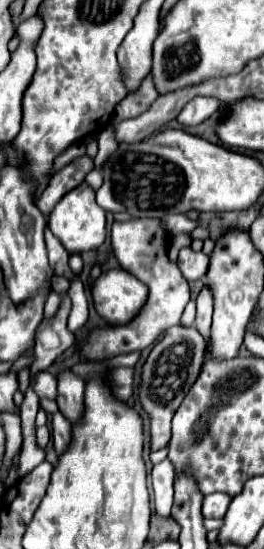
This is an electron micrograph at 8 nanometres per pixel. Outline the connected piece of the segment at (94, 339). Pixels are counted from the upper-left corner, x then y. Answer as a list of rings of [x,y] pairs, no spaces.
[[[129,219],[115,221],[111,227],[111,251],[123,269],[131,269],[131,275],[143,281],[149,289],[147,303],[141,311],[125,325],[95,327],[87,333],[79,353],[89,363],[101,363],[111,357],[145,349],[157,341],[161,333],[177,325],[185,305],[189,303],[189,283],[181,275],[177,263],[171,263],[167,257],[169,233],[163,227],[161,219]]]

